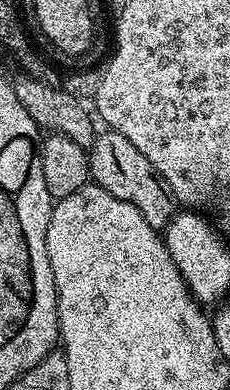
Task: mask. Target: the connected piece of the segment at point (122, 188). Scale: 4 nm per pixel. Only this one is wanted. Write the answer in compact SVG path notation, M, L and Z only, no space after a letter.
M104 130L97 135L88 152L89 170L91 179L99 188L114 194L122 202L130 202L146 218L151 228L163 230L167 228L174 215L174 197L168 191L168 185L161 180L160 175L154 170L146 157L139 152L138 146L134 146L122 134L111 130Z

